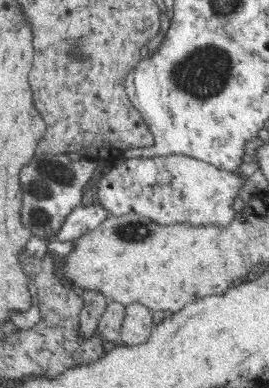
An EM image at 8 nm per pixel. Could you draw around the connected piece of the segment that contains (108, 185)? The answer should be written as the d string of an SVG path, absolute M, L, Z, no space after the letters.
M186 155L152 156L149 158L120 158L105 171L97 184L100 205L109 215L137 213L160 225L172 225L188 222L192 226L216 224L225 226L232 223L234 199L242 189L242 178L235 171L224 171L215 165Z

